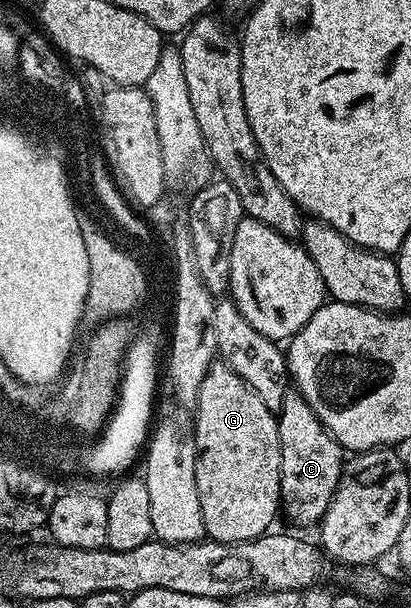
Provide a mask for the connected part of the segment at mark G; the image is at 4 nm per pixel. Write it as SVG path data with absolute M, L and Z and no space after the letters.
M216 361L213 365L208 369L208 373L204 377L204 381L201 382L200 385L200 393L198 394L198 401L196 404L196 410L198 412L194 415L194 435L192 431L192 442L194 444L194 449L196 452L196 458L194 460L194 464L196 465L196 493L200 493L200 513L204 517L204 529L206 530L207 536L215 543L239 543L240 541L252 541L253 539L259 539L261 535L267 534L271 530L270 527L274 523L274 518L277 515L280 515L280 504L282 503L282 486L280 485L280 433L278 432L278 420L276 418L275 412L272 410L270 412L270 407L265 403L264 400L261 399L260 396L257 395L258 391L255 390L253 386L245 383L232 368L230 368L230 364L225 361Z

